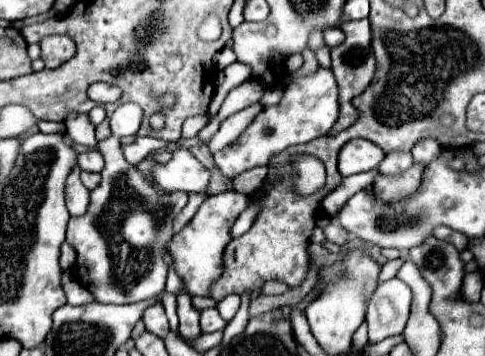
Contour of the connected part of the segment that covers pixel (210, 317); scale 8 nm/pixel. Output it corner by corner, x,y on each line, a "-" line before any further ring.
204,309
200,315
200,327
202,333
214,333
226,327
226,321
220,317
218,309

